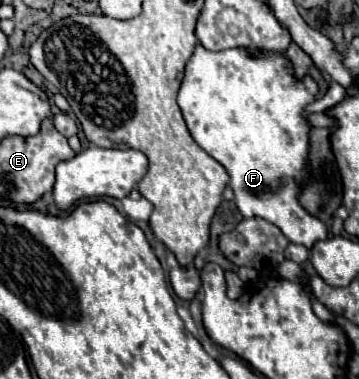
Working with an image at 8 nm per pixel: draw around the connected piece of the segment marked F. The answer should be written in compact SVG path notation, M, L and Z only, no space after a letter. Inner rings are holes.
M197 45L193 57L185 67L185 77L177 99L191 137L229 173L229 187L235 193L235 203L241 215L255 215L267 219L269 223L275 223L291 243L303 245L307 249L311 249L317 241L327 239L327 227L319 219L303 211L297 201L299 187L307 177L305 163L309 125L301 111L315 99L315 93L317 83L309 75L297 81L285 55L253 57L249 51L243 49L225 49L215 53Z

